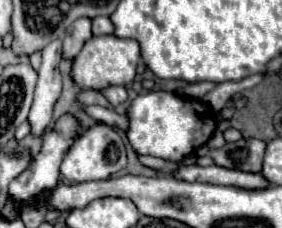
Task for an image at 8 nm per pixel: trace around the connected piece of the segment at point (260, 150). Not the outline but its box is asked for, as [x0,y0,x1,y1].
[210,139,266,171]

